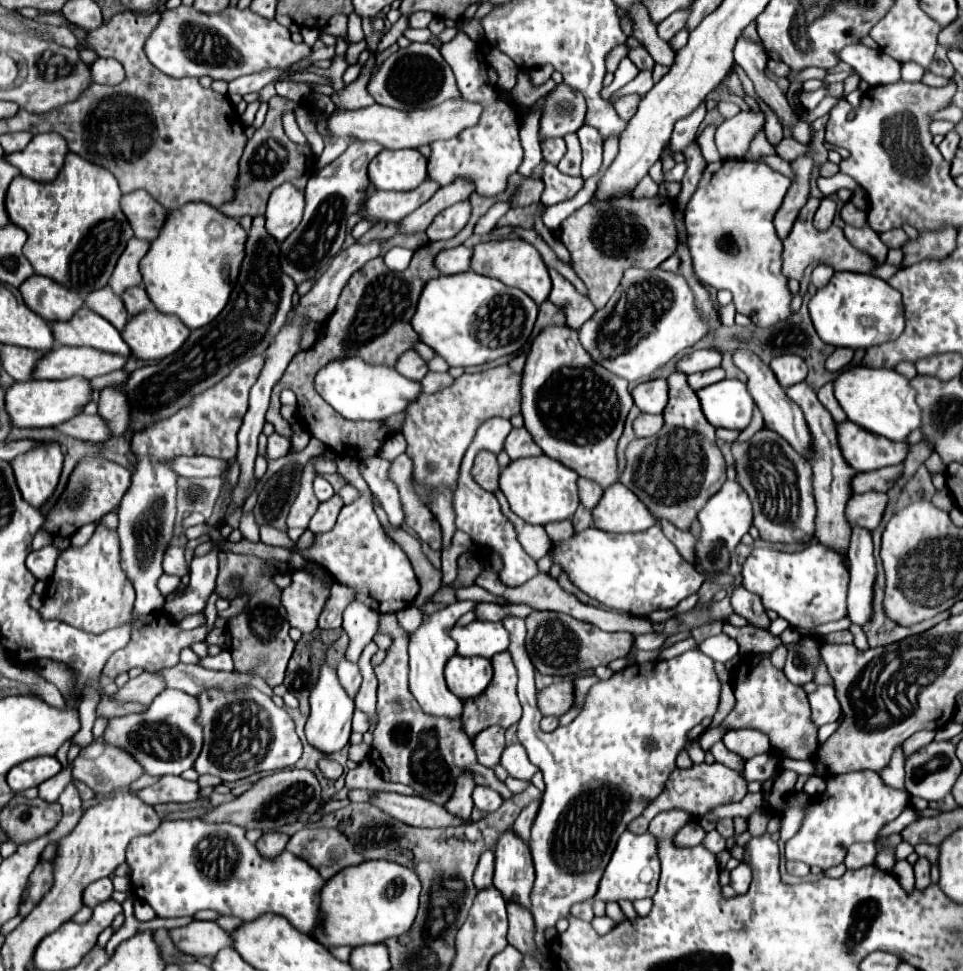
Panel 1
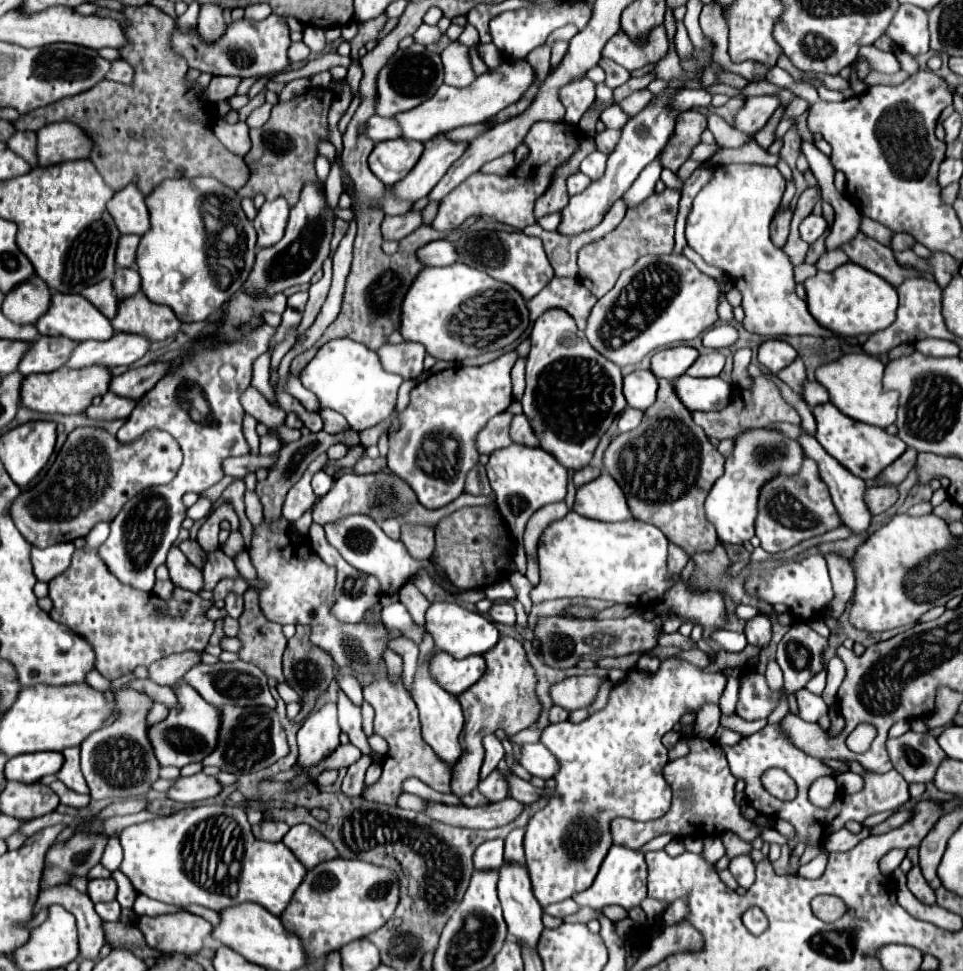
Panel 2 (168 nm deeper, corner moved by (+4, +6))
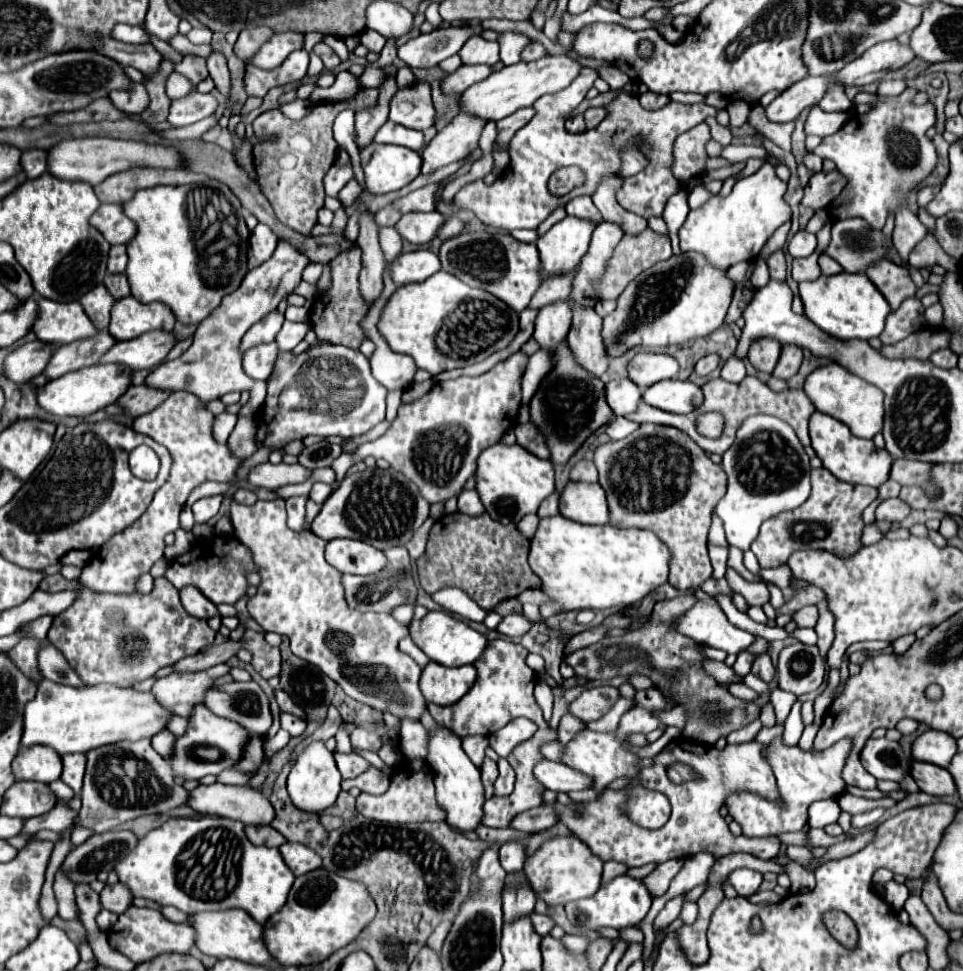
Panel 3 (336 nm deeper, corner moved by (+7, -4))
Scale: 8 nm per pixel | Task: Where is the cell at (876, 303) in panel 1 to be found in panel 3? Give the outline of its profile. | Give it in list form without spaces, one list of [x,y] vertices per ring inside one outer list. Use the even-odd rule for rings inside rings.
[[[838,273],[832,277],[820,275],[816,281],[800,283],[800,297],[808,319],[836,339],[868,341],[878,337],[884,331],[884,321],[890,313],[888,301],[864,273]]]

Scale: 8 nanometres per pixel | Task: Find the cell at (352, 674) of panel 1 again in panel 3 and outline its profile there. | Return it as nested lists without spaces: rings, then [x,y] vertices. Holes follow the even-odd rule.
[[[370,765],[362,775],[358,775],[352,781],[344,781],[342,783],[342,789],[348,791],[350,787],[358,787],[360,791],[366,791],[366,793],[374,793],[374,795],[380,795],[386,791],[390,783],[390,777],[386,773],[382,773],[380,769],[376,769],[374,765]]]

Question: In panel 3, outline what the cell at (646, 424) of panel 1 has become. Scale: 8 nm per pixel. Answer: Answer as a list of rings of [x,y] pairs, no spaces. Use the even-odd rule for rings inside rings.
[[[614,417],[612,423],[608,425],[606,433],[610,435],[610,439],[624,439],[628,437],[634,429],[638,429],[638,423],[626,419],[626,417]]]

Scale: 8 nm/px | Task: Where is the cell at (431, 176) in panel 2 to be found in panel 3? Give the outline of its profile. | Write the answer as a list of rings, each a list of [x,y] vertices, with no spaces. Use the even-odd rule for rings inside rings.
[[[456,115],[422,151],[422,175],[432,175],[436,169],[466,159],[476,147],[486,123]]]

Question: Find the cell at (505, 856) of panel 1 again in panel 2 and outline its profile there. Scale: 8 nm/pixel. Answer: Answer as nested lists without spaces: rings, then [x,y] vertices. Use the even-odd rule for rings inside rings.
[[[503,863],[499,871],[501,871],[499,899],[501,899],[501,905],[503,905],[503,917],[505,917],[505,923],[509,927],[509,935],[513,935],[515,943],[537,949],[537,941],[539,941],[539,935],[543,931],[543,921],[541,921],[543,909],[541,909],[541,905],[537,903],[537,899],[531,891],[529,873],[527,873],[525,867],[519,867],[519,865],[513,865],[513,863]]]

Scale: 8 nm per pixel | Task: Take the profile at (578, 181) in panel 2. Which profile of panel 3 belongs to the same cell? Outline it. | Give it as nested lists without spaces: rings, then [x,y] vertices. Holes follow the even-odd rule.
[[[580,195],[580,197],[570,199],[566,203],[566,213],[574,215],[574,217],[582,217],[582,219],[594,219],[596,223],[600,223],[600,219],[602,219],[588,195]]]

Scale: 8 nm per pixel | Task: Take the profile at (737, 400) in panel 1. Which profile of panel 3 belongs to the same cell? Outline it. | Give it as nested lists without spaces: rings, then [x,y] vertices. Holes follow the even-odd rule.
[[[668,379],[666,383],[656,383],[644,391],[644,403],[676,415],[692,413],[702,397],[704,393],[696,383],[680,379]]]

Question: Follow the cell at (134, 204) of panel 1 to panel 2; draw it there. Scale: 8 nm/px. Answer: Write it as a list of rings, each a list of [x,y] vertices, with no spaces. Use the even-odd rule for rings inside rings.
[[[127,185],[109,199],[109,215],[121,235],[145,235],[149,231],[149,211],[143,193],[135,185]]]

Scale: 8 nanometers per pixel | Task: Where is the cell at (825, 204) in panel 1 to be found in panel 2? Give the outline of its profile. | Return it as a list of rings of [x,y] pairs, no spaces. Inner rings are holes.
[[[809,215],[809,217],[805,217],[805,219],[801,221],[801,225],[799,225],[801,239],[807,241],[807,243],[817,241],[817,239],[825,233],[825,229],[827,229],[827,223],[825,223],[825,219],[823,219],[821,215]]]

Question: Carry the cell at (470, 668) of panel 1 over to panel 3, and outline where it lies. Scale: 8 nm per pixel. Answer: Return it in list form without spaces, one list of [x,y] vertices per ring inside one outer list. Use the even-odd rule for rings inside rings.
[[[430,661],[420,677],[420,691],[426,701],[436,705],[452,705],[462,699],[476,681],[476,667],[444,667],[440,663]]]

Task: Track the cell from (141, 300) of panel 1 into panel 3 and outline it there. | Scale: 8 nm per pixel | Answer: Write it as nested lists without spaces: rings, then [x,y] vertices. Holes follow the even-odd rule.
[[[108,275],[108,277],[104,279],[104,285],[106,285],[106,289],[110,291],[110,295],[112,295],[116,301],[130,295],[130,285],[128,285],[126,275]]]

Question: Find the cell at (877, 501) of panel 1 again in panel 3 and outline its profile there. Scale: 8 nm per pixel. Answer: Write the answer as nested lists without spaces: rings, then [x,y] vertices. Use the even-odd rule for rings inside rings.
[[[884,499],[876,507],[876,521],[890,521],[890,523],[900,523],[904,517],[908,517],[910,507],[902,503],[902,499]]]

